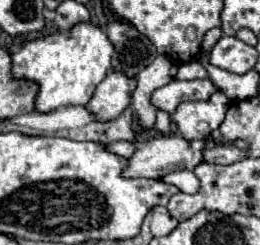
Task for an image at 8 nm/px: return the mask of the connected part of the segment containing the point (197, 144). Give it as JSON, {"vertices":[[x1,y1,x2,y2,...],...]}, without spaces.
{"vertices":[[158,136,128,158,124,178,162,178,174,170,194,170,202,162,202,148,212,142,192,140,186,142,182,136]]}

